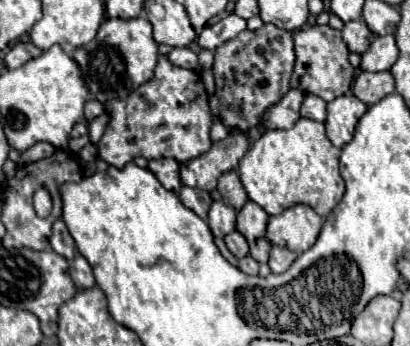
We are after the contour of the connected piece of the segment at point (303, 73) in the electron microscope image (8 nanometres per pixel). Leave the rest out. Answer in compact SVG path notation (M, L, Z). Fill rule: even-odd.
M304 26L304 30L294 32L296 48L296 66L292 72L290 86L300 88L306 94L316 94L326 102L346 94L354 80L354 68L348 62L348 48L342 40L342 34L330 26Z

